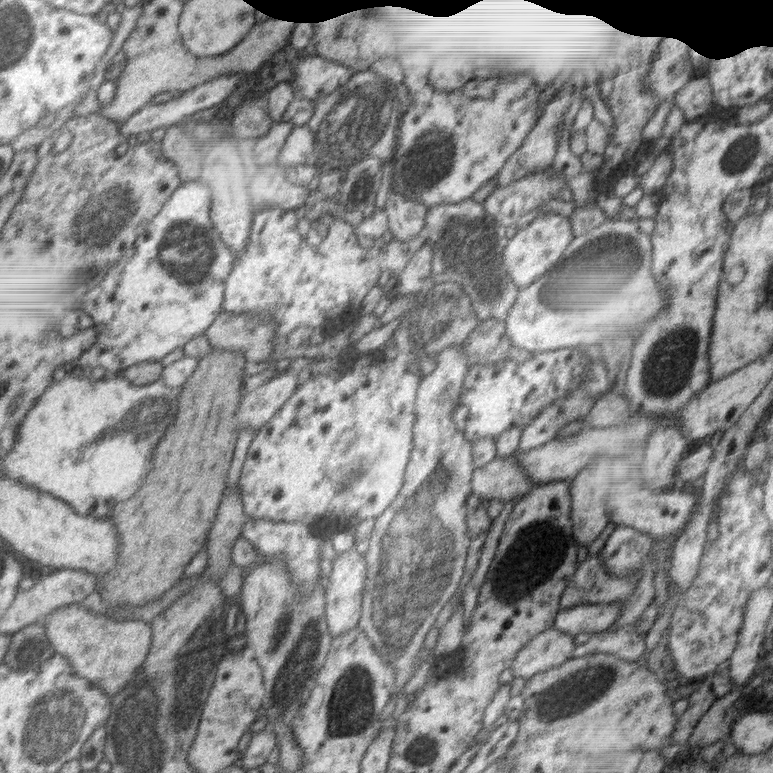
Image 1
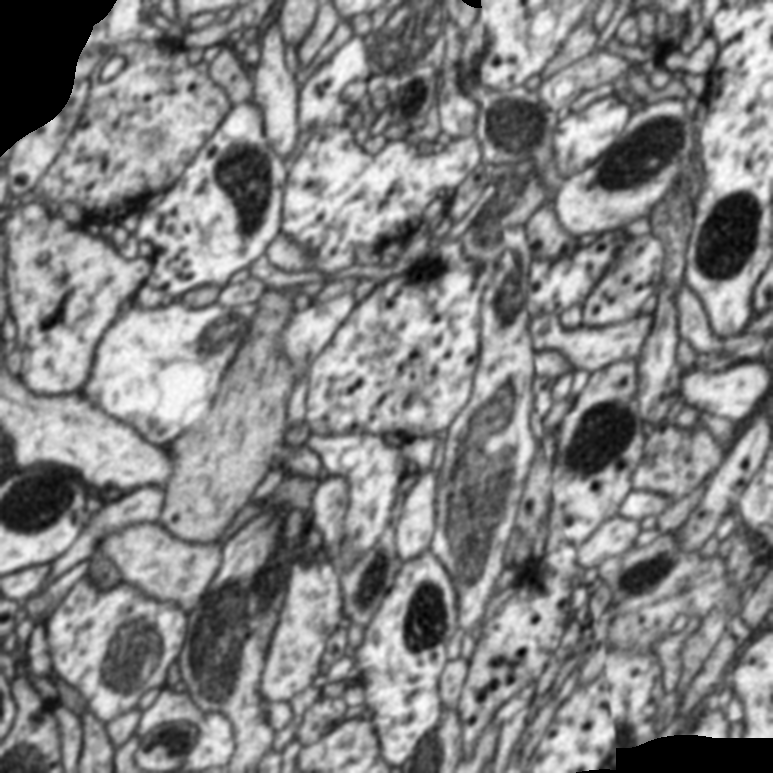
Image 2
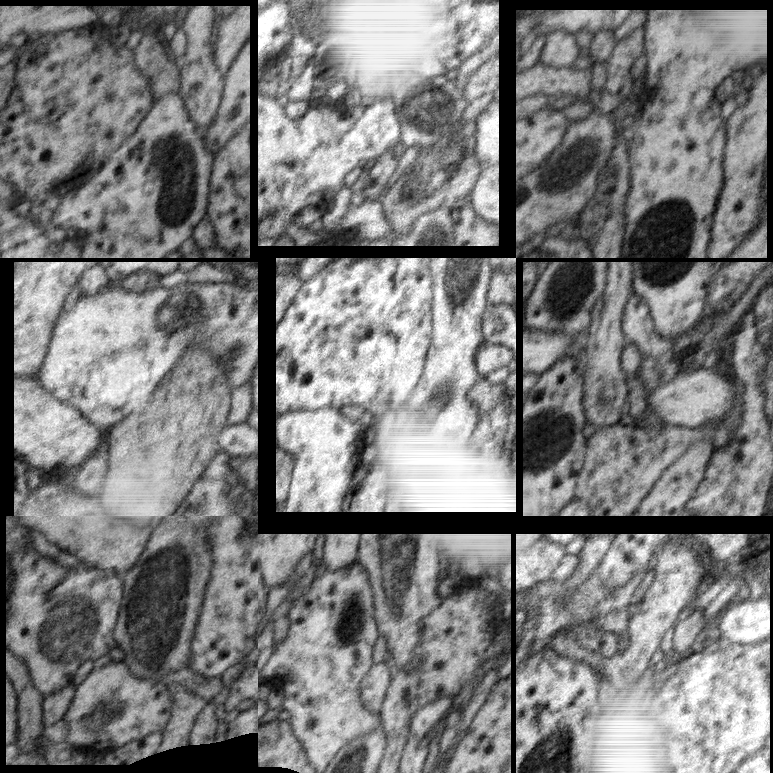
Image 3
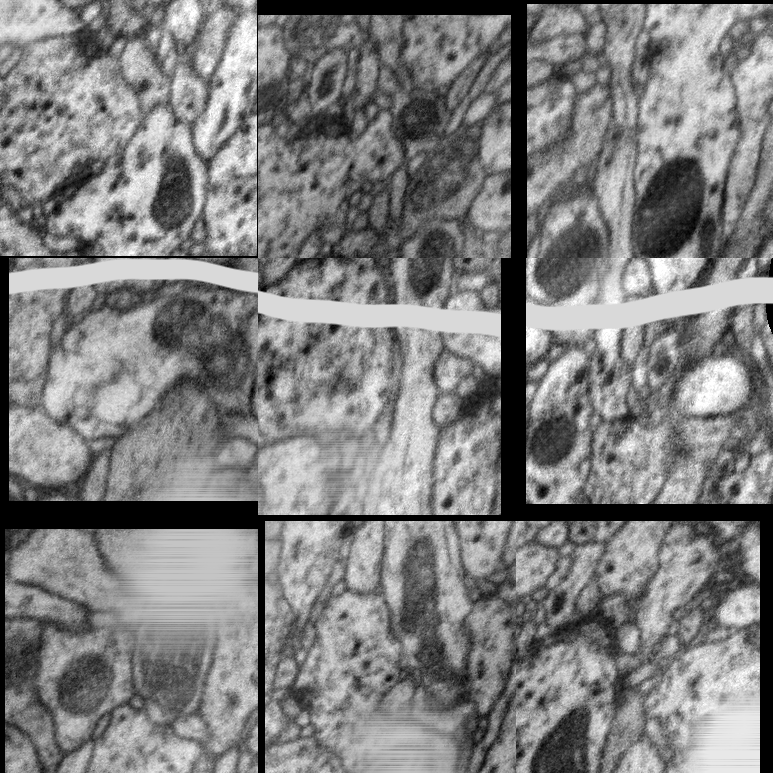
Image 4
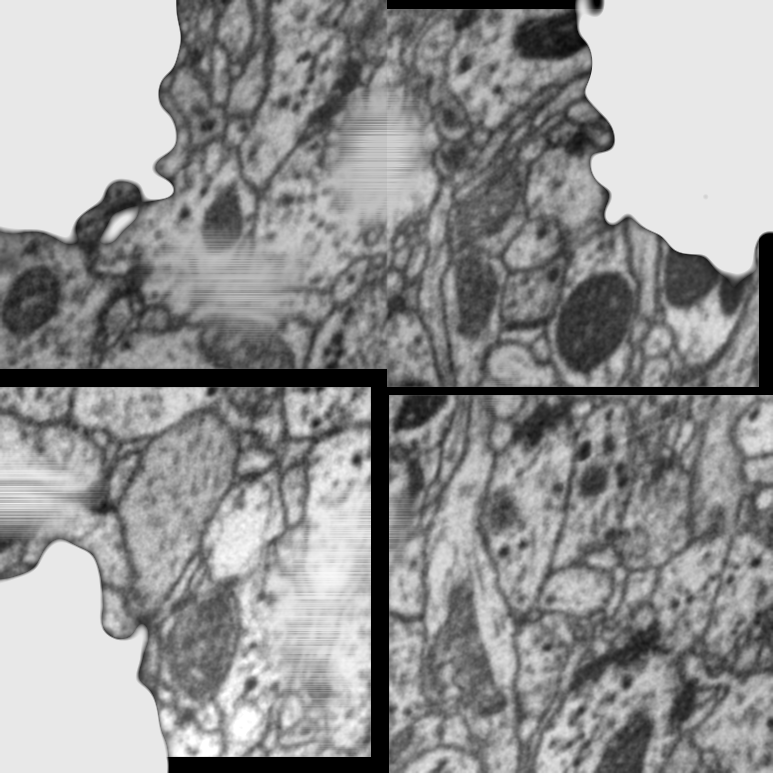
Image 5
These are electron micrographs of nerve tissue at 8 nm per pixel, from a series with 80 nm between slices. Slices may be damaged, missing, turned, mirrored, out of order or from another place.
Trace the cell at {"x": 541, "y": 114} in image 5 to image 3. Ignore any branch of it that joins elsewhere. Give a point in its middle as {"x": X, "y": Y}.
{"x": 561, "y": 49}

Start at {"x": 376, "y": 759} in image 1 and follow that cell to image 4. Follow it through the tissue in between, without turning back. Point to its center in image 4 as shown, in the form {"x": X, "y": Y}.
{"x": 397, "y": 705}

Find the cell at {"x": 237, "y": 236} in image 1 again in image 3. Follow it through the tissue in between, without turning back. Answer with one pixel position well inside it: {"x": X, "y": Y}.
{"x": 202, "y": 85}

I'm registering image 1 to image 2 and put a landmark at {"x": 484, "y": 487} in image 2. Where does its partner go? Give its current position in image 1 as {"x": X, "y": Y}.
{"x": 414, "y": 578}

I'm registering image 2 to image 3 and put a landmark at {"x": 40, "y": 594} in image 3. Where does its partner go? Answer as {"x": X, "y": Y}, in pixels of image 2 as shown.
{"x": 104, "y": 625}

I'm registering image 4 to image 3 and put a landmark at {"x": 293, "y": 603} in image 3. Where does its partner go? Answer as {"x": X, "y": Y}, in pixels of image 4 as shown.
{"x": 317, "y": 617}

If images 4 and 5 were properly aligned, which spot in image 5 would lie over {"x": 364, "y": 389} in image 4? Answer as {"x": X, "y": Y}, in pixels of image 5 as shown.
{"x": 428, "y": 416}

